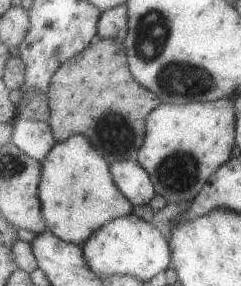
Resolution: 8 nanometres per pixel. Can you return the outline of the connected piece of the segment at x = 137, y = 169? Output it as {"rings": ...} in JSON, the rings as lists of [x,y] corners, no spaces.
{"rings":[[[135,159],[113,163],[110,169],[117,186],[134,206],[147,205],[155,198],[157,191],[148,170]]]}

